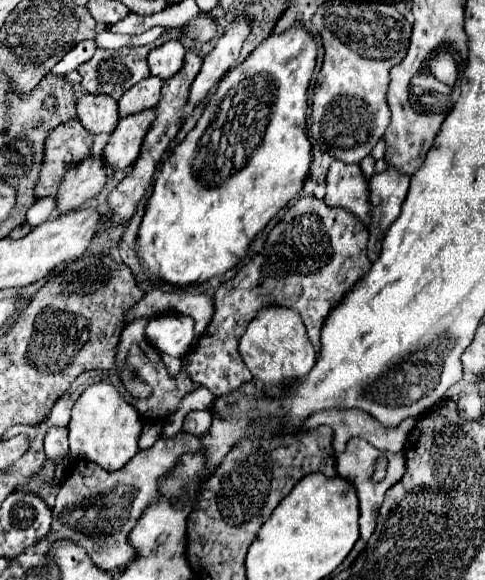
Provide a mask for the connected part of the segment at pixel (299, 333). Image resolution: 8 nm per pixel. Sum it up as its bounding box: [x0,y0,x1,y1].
[239,307,317,391]

